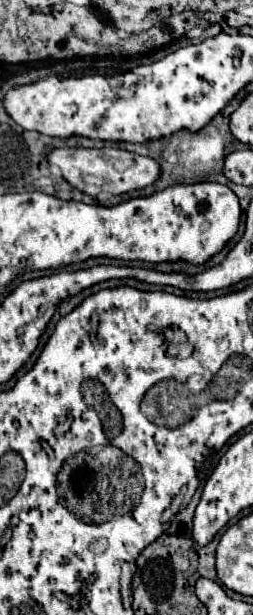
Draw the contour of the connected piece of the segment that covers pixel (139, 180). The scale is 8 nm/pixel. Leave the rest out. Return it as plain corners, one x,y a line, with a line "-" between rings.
55,148
47,154
47,162
61,168
63,178
77,190
97,196
99,192
125,194
149,186
159,178
159,164
145,156
135,156
125,150
93,150
93,148

